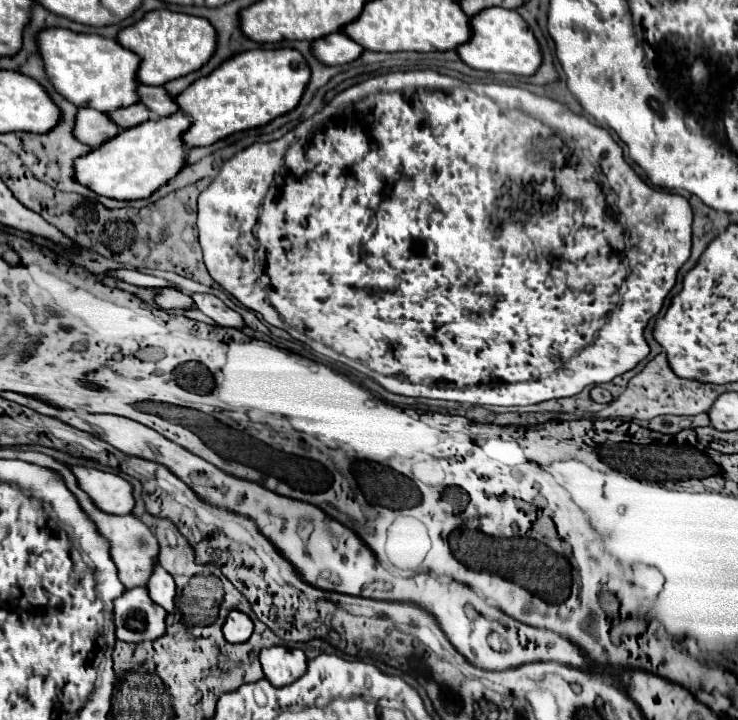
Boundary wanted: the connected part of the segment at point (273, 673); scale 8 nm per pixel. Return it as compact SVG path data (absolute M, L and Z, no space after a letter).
M269 647L259 655L265 679L273 687L285 687L297 681L307 671L307 659L301 649Z

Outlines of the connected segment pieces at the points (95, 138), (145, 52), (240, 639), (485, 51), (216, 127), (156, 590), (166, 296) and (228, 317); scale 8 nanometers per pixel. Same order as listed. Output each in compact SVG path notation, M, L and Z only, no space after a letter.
M81 107L77 111L77 123L75 123L75 137L81 143L89 143L91 147L101 147L105 141L113 139L121 129L111 121L107 113L85 109Z
M167 9L151 11L135 25L121 29L117 41L141 57L139 81L143 85L165 85L173 79L199 71L203 63L207 63L207 59L215 55L217 49L217 33L207 19L173 13Z
M231 611L225 625L223 625L223 635L229 643L245 643L249 641L253 633L253 623L245 613Z
M501 7L485 9L471 19L471 27L475 27L475 35L471 43L465 43L457 51L469 67L491 71L491 73L513 73L513 75L523 75L523 77L535 75L537 69L541 67L543 63L541 47L533 31L529 29L525 19L517 11L509 11Z
M289 47L253 49L235 55L235 59L227 59L227 63L217 67L209 77L201 77L175 97L181 111L195 119L183 135L183 141L189 147L213 145L233 133L263 127L299 105L309 79L311 71L305 57Z
M155 567L153 569L153 575L149 577L147 581L147 591L149 591L149 597L161 605L167 613L171 613L175 609L175 603L173 603L173 597L175 597L175 581L171 579L171 575L163 569L163 567Z
M157 289L157 305L161 309L171 309L171 311L183 311L183 309L191 309L193 303L189 299L187 293L177 291L177 289Z
M193 293L191 299L193 299L195 307L199 311L203 311L207 317L211 317L217 325L237 327L237 329L241 329L245 325L239 313L235 313L233 309L229 309L219 297L215 297L211 293Z

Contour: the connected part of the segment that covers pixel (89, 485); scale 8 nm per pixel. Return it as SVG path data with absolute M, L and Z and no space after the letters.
M69 467L77 477L79 487L91 497L91 501L109 515L131 513L135 501L131 495L131 485L113 473L103 473L87 467Z

